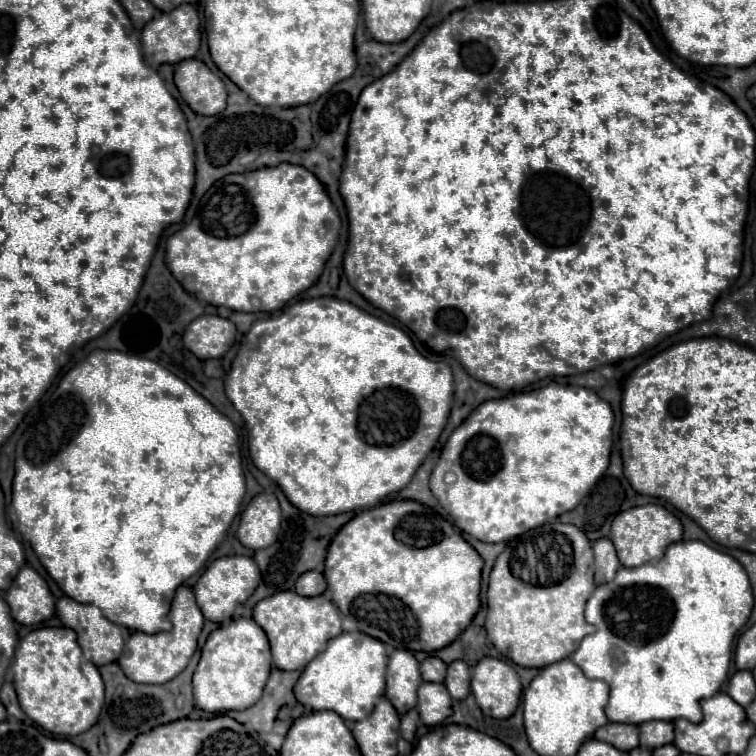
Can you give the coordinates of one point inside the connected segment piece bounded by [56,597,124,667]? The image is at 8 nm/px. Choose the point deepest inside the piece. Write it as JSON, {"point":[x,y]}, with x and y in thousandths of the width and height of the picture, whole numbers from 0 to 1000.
{"point":[134,847]}

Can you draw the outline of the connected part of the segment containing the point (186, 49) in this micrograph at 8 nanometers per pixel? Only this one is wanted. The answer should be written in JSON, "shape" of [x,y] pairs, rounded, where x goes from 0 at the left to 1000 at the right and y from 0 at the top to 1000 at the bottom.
{"shape":[[[243,4],[225,17],[212,17],[188,38],[188,70],[196,86],[204,83],[238,83],[259,73],[265,62],[265,25],[257,7]]]}

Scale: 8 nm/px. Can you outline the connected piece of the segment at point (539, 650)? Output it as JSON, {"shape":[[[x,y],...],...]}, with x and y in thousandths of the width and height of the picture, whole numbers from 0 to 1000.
{"shape":[[[741,689],[701,700],[683,716],[672,718],[651,750],[643,784],[646,811],[640,832],[653,856],[669,872],[690,882],[720,882],[757,866],[765,858],[767,848],[788,835],[772,819],[775,795],[788,776],[783,745],[786,745],[783,724],[775,708],[759,694],[746,694]]]}

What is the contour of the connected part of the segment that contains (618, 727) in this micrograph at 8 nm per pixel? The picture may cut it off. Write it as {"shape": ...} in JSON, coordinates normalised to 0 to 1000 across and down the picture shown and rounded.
{"shape":[[[802,956],[786,972],[788,978],[812,985],[815,991],[833,993],[844,985],[844,959],[825,959],[825,956]]]}

